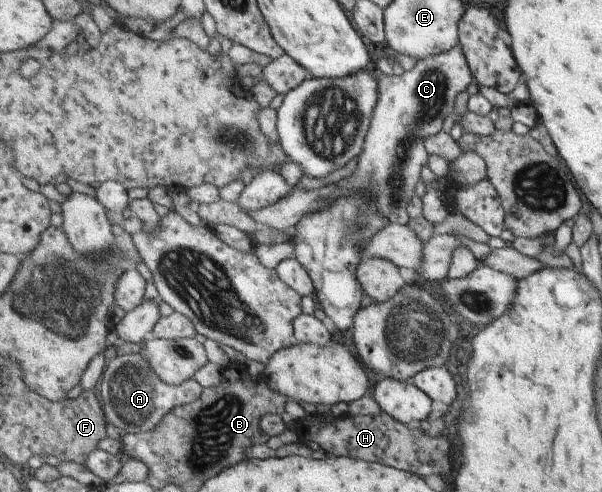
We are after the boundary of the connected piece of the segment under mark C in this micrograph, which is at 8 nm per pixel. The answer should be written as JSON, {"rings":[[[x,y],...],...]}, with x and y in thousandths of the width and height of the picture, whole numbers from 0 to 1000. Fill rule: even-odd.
{"rings":[[[759,91],[743,108],[698,120],[691,126],[691,134],[683,144],[669,146],[666,152],[633,150],[630,154],[631,199],[620,232],[620,246],[605,291],[605,305],[595,319],[595,337],[590,350],[576,362],[545,374],[530,384],[500,384],[490,382],[480,400],[467,404],[460,417],[430,425],[430,429],[410,429],[410,433],[425,445],[430,455],[457,463],[463,470],[480,470],[493,461],[497,445],[503,445],[507,437],[547,425],[553,417],[556,404],[563,400],[580,400],[590,392],[613,392],[623,404],[623,417],[630,425],[630,433],[640,439],[650,455],[663,453],[678,457],[684,447],[676,433],[676,421],[689,396],[693,372],[701,364],[701,348],[711,339],[711,327],[716,319],[706,303],[706,283],[716,274],[726,274],[736,258],[739,246],[748,234],[756,232],[756,201],[766,185],[772,185],[776,175],[791,165],[784,138],[779,136],[777,120],[766,91]]]}

